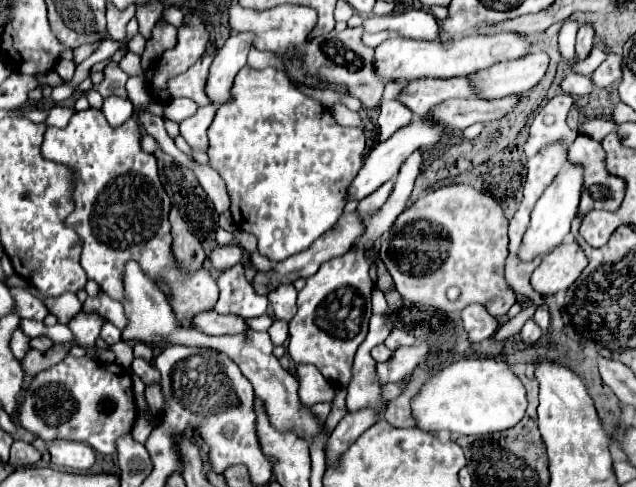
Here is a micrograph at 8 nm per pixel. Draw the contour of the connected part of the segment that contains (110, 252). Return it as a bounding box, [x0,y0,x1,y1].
[41,108,219,328]

